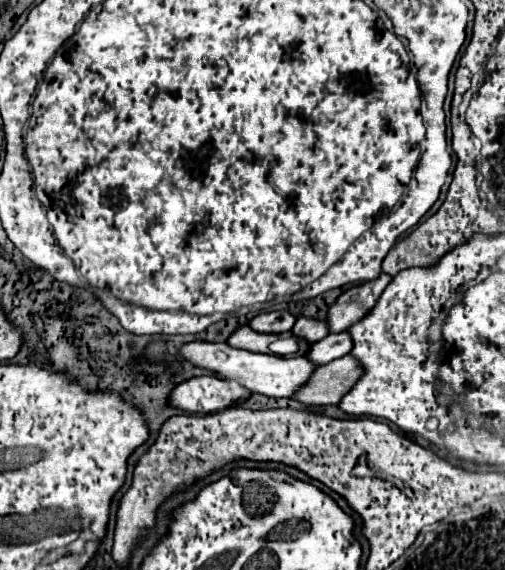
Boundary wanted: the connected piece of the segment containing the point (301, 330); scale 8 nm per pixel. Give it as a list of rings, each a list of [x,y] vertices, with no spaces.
[[[298,318],[290,332],[292,332],[292,336],[302,338],[312,344],[316,340],[322,340],[328,334],[328,328],[326,328],[326,322],[312,320],[312,318]]]

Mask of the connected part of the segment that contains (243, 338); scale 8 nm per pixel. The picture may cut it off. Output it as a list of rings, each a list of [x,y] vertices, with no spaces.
[[[242,326],[242,328],[236,328],[232,334],[230,334],[230,340],[226,340],[226,344],[230,344],[232,348],[242,348],[242,350],[248,350],[248,352],[270,352],[268,350],[268,344],[278,340],[282,336],[274,336],[274,334],[258,334],[254,332],[250,326]]]

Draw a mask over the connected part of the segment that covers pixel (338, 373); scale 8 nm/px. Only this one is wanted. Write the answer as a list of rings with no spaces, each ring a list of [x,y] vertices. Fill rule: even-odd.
[[[344,356],[338,360],[332,360],[330,364],[318,366],[318,372],[314,372],[314,380],[298,392],[298,396],[292,396],[292,400],[298,400],[306,406],[324,406],[324,404],[338,404],[340,396],[350,390],[350,384],[354,384],[360,378],[360,368],[352,356]]]

